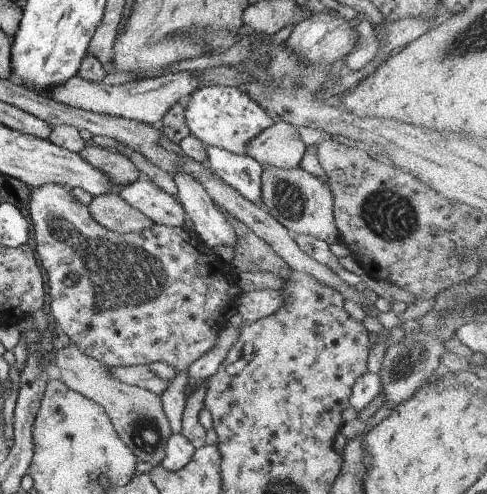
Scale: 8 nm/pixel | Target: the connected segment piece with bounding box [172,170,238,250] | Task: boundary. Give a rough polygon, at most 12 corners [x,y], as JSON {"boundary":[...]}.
{"boundary":[[188,170],[172,177],[193,234],[209,250],[236,246],[232,224]]}

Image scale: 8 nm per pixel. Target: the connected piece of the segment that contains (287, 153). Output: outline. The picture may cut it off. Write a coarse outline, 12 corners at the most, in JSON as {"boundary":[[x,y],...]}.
{"boundary":[[276,120],[248,144],[263,167],[298,167],[306,144]]}

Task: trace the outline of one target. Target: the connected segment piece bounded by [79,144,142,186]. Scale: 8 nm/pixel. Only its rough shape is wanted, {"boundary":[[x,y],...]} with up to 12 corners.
{"boundary":[[94,144],[79,154],[118,186],[142,175],[127,156]]}

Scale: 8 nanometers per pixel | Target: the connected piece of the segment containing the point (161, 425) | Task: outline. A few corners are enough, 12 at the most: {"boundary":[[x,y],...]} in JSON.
{"boundary":[[76,345],[52,364],[100,404],[138,461],[164,460],[172,434],[161,398],[110,376]]}

